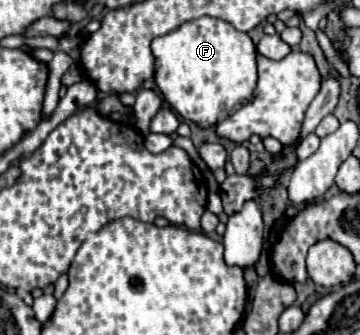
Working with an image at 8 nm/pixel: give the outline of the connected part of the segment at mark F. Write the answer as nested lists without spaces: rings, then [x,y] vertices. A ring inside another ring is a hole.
[[[202,16],[160,36],[152,42],[156,56],[156,84],[164,100],[184,118],[202,128],[216,126],[240,106],[256,88],[256,46],[246,32],[234,30],[230,22]]]

